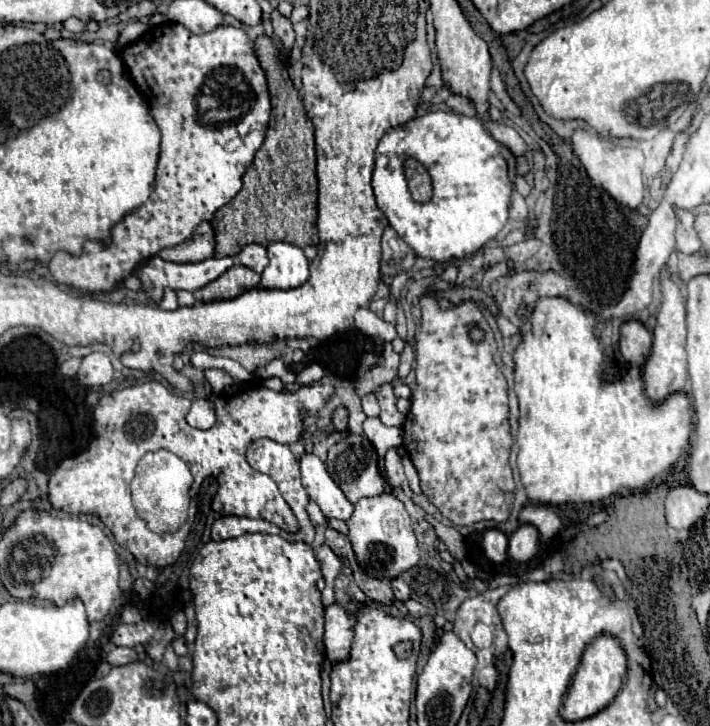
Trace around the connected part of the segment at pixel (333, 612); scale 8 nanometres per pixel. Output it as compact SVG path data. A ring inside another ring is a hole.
M332 603L324 611L324 647L326 657L336 663L348 657L352 645L354 619L348 617L346 609Z

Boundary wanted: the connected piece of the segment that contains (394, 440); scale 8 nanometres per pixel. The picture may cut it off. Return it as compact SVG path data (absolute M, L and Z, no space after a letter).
M368 417L364 421L364 435L374 443L378 457L380 457L380 469L384 467L384 455L390 447L402 445L402 431L398 427L386 427L378 417Z

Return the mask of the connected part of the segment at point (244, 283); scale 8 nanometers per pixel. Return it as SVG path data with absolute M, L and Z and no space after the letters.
M244 265L230 267L220 279L214 279L206 287L194 291L194 299L198 303L210 303L210 301L224 301L224 299L234 299L250 289L254 289L260 283L260 275Z

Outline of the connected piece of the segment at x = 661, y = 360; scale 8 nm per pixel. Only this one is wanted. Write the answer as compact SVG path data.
M664 269L660 275L662 281L662 307L656 319L656 329L654 329L654 343L652 351L644 363L642 369L642 381L644 381L644 393L652 403L660 403L672 393L678 393L684 389L686 379L688 379L688 369L686 369L686 311L684 311L684 299L680 293L680 287L668 277L668 271Z

